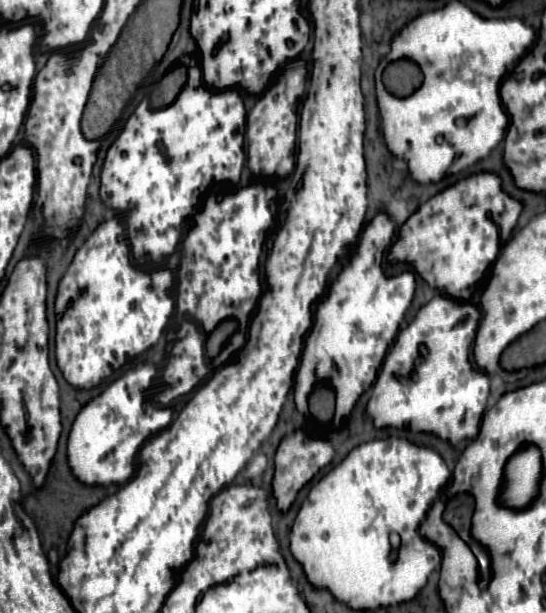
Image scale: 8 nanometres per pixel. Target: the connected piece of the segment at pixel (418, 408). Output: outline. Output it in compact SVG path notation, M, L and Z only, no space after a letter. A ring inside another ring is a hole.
M436 295L418 311L414 321L396 337L396 345L392 345L388 351L388 357L384 359L384 365L372 387L372 395L366 405L366 417L374 421L376 429L408 427L416 433L432 433L452 445L476 437L490 395L488 375L478 371L470 361L470 345L474 341L480 317L482 315L476 303L458 303L444 295Z

